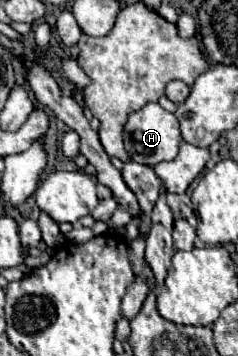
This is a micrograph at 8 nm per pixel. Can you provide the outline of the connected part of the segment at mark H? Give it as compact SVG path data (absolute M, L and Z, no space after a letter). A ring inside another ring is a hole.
M148 103L138 113L132 113L130 121L126 123L126 129L124 129L126 151L130 153L132 161L142 163L142 165L152 167L160 161L172 161L178 155L180 143L182 143L182 133L180 133L180 125L178 125L176 115L162 109L158 103Z

